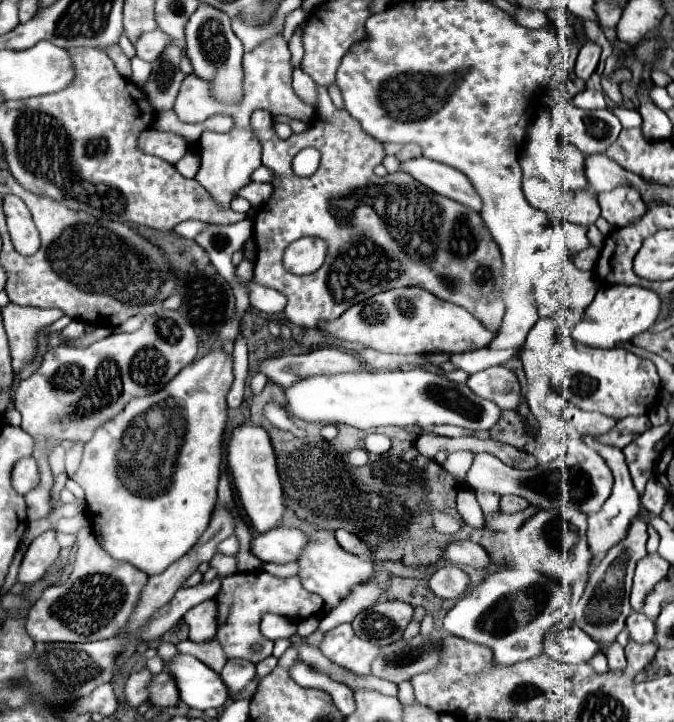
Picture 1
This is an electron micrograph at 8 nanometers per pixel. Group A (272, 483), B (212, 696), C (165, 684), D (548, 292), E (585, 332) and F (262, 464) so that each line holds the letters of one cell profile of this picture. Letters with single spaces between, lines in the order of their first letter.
A F
B
C
D
E

